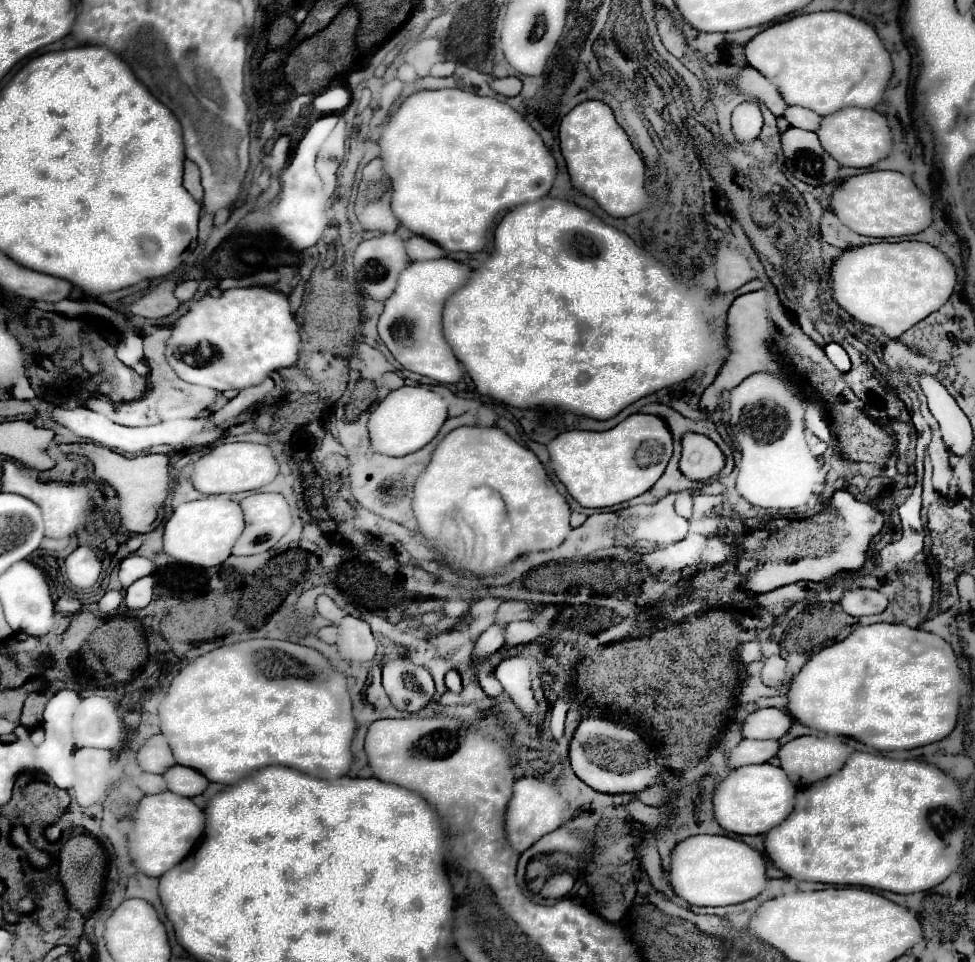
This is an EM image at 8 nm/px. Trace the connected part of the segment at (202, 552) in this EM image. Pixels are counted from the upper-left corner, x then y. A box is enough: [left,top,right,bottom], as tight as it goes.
[163,496,245,568]

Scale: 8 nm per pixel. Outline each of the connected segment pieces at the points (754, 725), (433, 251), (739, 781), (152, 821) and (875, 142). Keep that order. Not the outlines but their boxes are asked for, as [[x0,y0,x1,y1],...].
[[743,708,793,740],[405,236,447,260],[715,764,797,834],[129,792,205,876],[817,108,893,168]]

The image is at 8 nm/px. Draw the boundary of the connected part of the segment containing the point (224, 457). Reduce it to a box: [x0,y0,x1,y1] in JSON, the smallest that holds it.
[191,442,279,494]

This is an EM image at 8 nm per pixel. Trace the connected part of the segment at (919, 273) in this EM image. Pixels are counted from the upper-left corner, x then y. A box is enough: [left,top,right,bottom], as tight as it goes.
[831,242,957,340]

